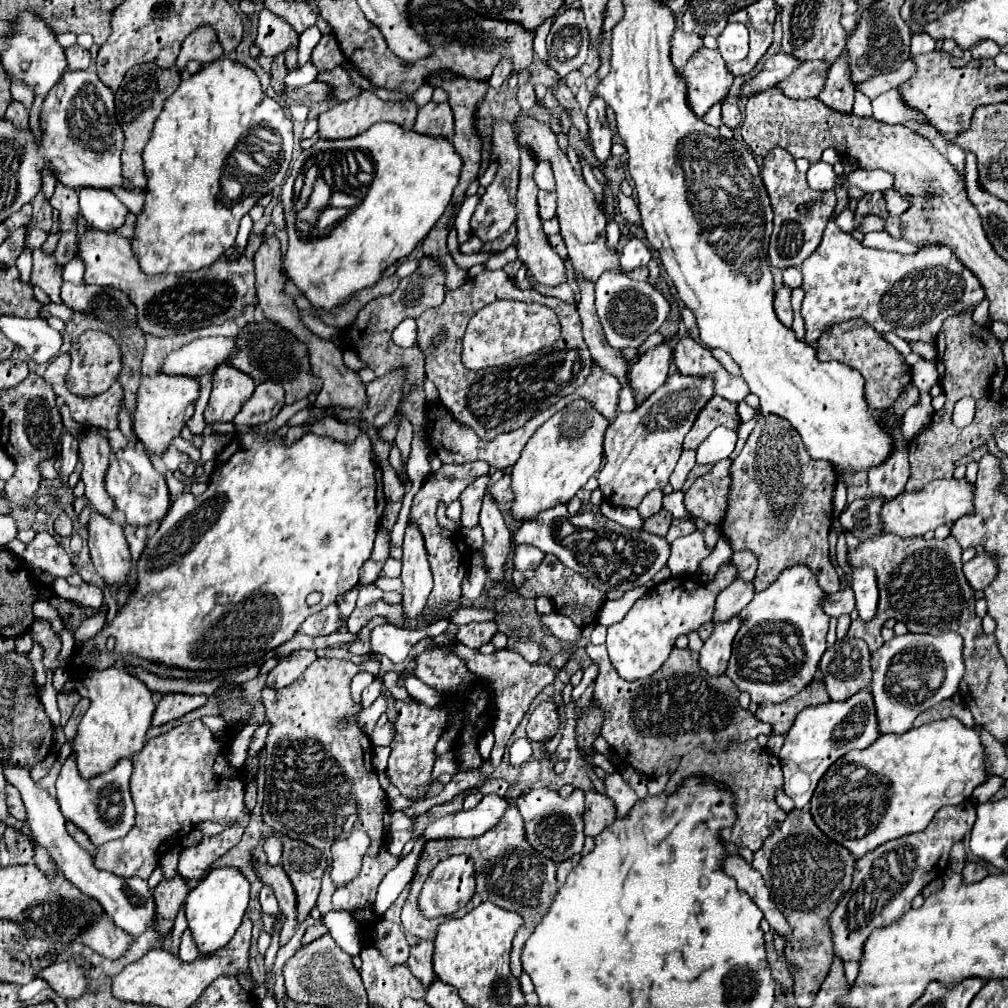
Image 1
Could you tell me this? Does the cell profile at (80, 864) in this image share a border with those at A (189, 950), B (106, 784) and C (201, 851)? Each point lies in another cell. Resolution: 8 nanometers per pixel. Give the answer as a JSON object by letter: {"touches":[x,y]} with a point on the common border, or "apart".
{"A":"apart","B":{"touches":[60,809]},"C":{"touches":[115,873]}}

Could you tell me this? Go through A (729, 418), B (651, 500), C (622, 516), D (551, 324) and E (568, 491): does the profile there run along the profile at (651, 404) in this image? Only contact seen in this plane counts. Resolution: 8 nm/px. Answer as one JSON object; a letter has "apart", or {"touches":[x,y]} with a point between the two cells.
{"A":{"touches":[694,421]},"B":{"touches":[646,494]},"C":{"touches":[619,506]},"D":"apart","E":{"touches":[602,448]}}

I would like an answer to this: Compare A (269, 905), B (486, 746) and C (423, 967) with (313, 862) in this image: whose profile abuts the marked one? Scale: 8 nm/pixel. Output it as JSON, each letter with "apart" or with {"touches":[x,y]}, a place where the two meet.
{"A":"apart","B":"apart","C":"apart"}

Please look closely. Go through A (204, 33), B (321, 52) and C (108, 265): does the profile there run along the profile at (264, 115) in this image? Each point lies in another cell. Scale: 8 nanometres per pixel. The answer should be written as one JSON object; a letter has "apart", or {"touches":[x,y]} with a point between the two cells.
{"A":{"touches":[211,61]},"B":"apart","C":{"touches":[166,273]}}

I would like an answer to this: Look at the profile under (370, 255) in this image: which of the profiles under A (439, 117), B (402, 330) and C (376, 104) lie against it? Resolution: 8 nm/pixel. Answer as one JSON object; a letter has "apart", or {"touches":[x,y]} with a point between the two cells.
{"A":{"touches":[431,135]},"B":"apart","C":{"touches":[368,129]}}

